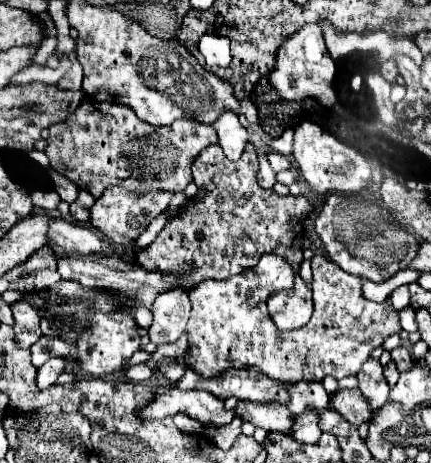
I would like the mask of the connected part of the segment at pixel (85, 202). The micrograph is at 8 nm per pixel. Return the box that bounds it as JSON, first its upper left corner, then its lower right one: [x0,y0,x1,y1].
[70,191,96,221]

